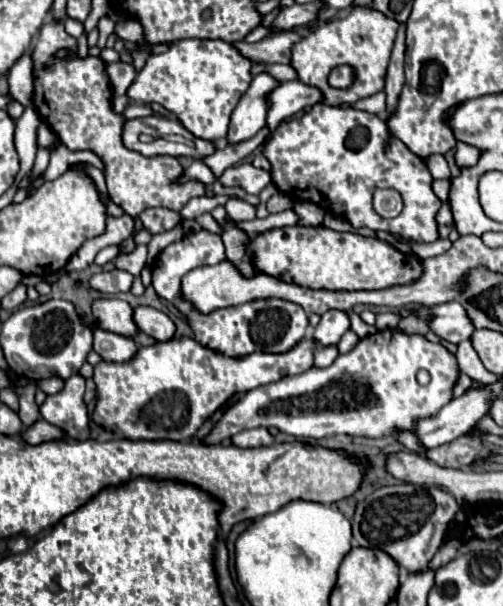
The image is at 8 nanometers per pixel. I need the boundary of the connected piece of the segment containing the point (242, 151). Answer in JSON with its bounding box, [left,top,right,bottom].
[204,126,270,178]

